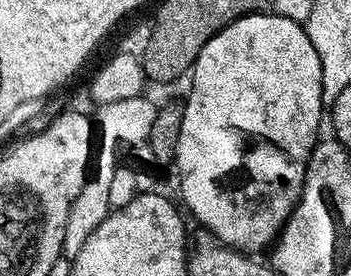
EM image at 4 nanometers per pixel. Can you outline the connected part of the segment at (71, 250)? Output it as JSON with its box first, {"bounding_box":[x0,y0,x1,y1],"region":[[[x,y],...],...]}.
{"bounding_box":[61,96,158,260],"region":[[[138,96],[131,100],[115,100],[111,104],[101,106],[98,111],[97,118],[95,114],[95,134],[99,139],[99,145],[95,150],[91,176],[85,179],[85,187],[75,200],[71,216],[67,220],[67,232],[61,249],[62,255],[69,260],[77,258],[79,252],[83,252],[83,246],[87,244],[95,228],[99,228],[99,224],[103,224],[103,220],[111,213],[109,205],[111,180],[115,177],[117,167],[122,165],[121,153],[139,145],[140,142],[142,145],[148,139],[151,124],[155,124],[158,107],[152,106],[145,96]]]}

